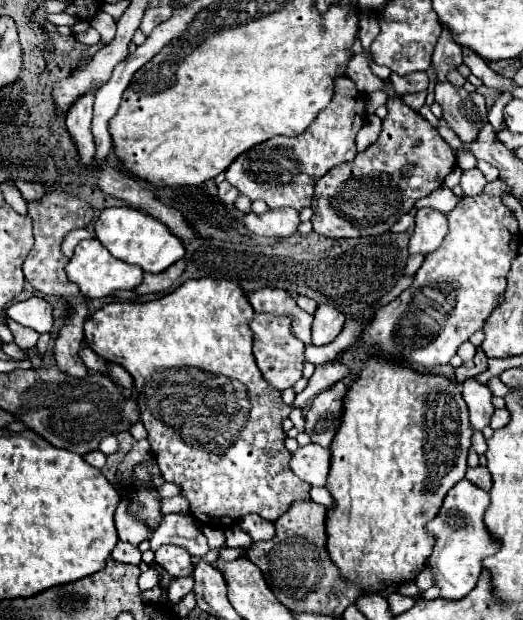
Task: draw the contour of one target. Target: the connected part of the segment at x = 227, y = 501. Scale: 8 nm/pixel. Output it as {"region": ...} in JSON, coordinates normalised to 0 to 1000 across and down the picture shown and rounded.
{"region":[[[373,450],[373,453],[354,453],[342,466],[335,466],[331,473],[308,479],[308,482],[296,482],[296,485],[285,485],[285,489],[205,489],[197,492],[185,505],[178,505],[166,518],[163,518],[163,550],[166,556],[189,573],[197,576],[201,582],[216,582],[216,585],[228,585],[228,589],[239,589],[239,595],[254,605],[254,615],[258,615],[258,631],[266,637],[258,637],[266,656],[270,656],[270,679],[285,698],[285,715],[293,721],[293,737],[304,750],[304,756],[312,760],[312,773],[315,776],[331,776],[331,779],[342,779],[346,782],[346,792],[350,792],[350,802],[361,805],[365,811],[365,827],[369,834],[388,844],[388,847],[403,847],[403,850],[419,850],[419,853],[430,853],[430,850],[442,850],[449,844],[457,844],[457,837],[465,837],[468,831],[476,827],[491,827],[499,831],[503,837],[511,840],[530,840],[556,811],[572,808],[572,805],[591,805],[591,792],[595,792],[595,782],[576,776],[556,756],[553,756],[553,740],[556,740],[556,731],[545,724],[545,695],[541,695],[541,685],[537,679],[545,673],[553,673],[553,666],[560,660],[579,660],[587,653],[587,647],[595,647],[606,634],[614,634],[618,627],[629,627],[637,618],[652,615],[660,605],[667,605],[663,592],[648,582],[633,582],[633,585],[621,585],[618,595],[606,595],[598,602],[598,608],[591,611],[591,621],[579,634],[572,634],[560,647],[560,653],[549,653],[541,650],[537,644],[537,634],[522,624],[514,624],[514,618],[507,618],[507,611],[499,608],[499,598],[495,592],[488,589],[488,579],[484,579],[484,534],[476,527],[480,515],[484,515],[488,502],[484,495],[476,492],[476,482],[468,476],[468,469],[461,466],[457,456],[446,456],[446,453],[430,453],[430,450]]]}

